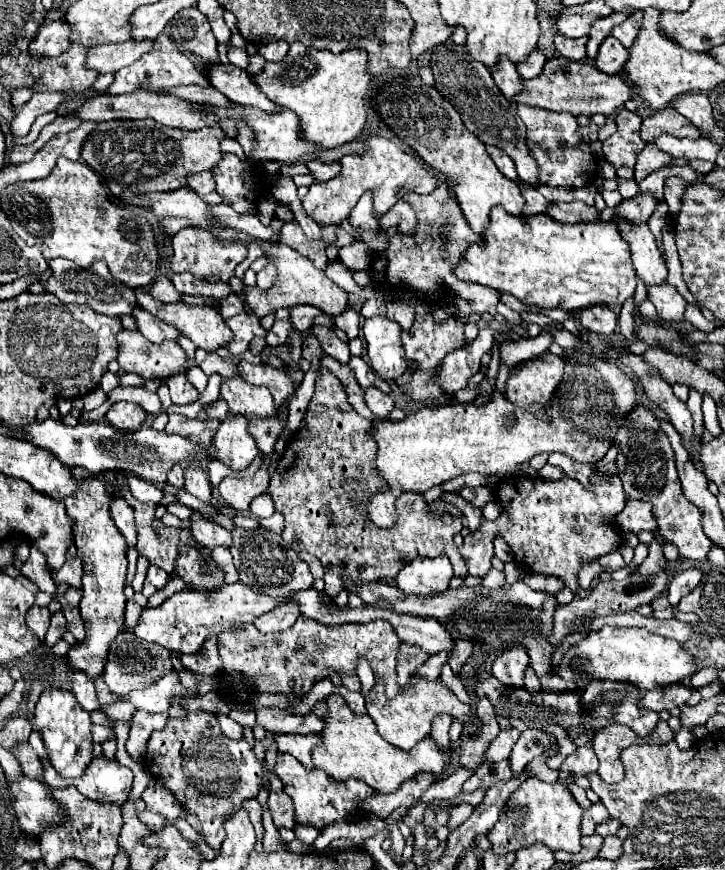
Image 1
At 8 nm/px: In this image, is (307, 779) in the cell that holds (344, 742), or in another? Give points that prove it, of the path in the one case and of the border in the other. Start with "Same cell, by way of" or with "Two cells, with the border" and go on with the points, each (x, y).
Two cells, with the border (314, 768), (324, 770), (326, 774), (332, 776), (333, 781), (344, 783), (349, 781), (349, 779), (361, 780), (374, 788), (374, 790)

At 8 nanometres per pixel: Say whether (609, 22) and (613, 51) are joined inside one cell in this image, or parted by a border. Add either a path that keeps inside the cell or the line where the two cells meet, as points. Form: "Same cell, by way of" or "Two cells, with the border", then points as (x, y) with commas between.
Two cells, with the border (592, 62), (596, 59), (596, 56), (598, 55), (600, 44), (602, 44), (602, 42), (609, 35), (611, 35)

